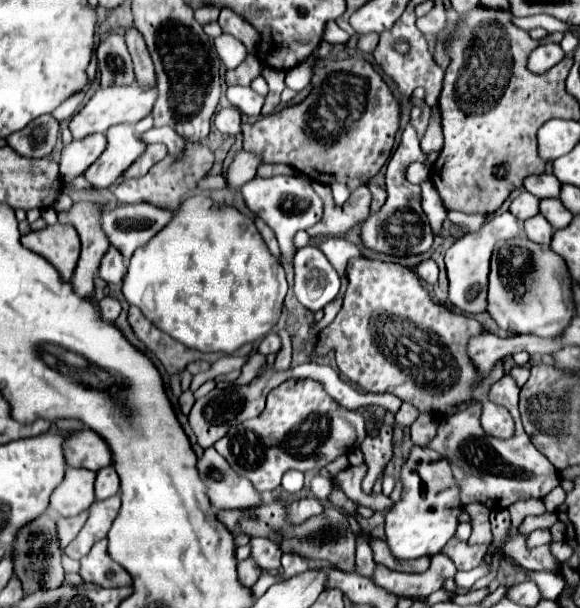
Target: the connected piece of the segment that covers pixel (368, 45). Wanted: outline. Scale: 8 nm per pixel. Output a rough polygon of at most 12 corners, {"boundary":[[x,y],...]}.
{"boundary":[[376,33],[362,35],[356,51],[372,53],[378,45]]}

